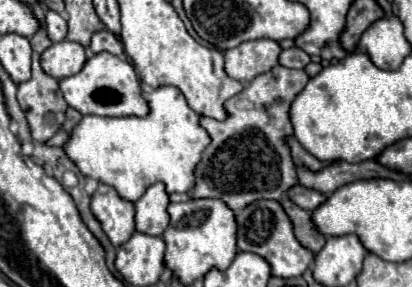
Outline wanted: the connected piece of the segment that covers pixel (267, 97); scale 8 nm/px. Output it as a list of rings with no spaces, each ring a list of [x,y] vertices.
[[[278,64],[270,72],[250,80],[240,94],[224,102],[224,110],[228,112],[224,122],[200,116],[200,126],[210,134],[212,142],[202,152],[200,164],[196,166],[194,188],[190,192],[192,200],[218,198],[236,212],[256,200],[280,200],[286,190],[298,182],[288,148],[288,138],[292,136],[288,110],[306,82],[308,74],[304,70]]]

